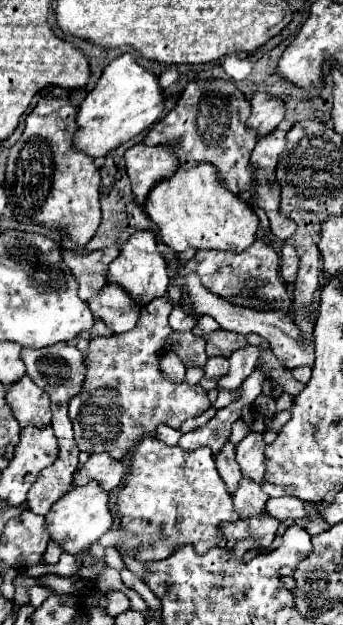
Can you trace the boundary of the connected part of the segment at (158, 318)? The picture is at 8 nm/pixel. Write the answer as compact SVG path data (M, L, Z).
M168 296L156 298L142 308L134 330L90 340L90 352L84 360L86 382L82 392L70 400L68 412L76 444L82 452L106 452L110 458L122 460L142 438L154 436L160 424L180 428L184 420L200 416L212 406L202 386L174 384L158 370L156 354L164 348L166 336L172 332L168 326L170 312L172 304Z

